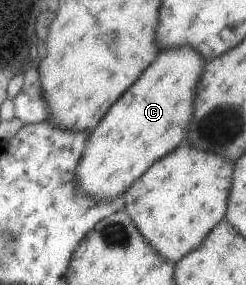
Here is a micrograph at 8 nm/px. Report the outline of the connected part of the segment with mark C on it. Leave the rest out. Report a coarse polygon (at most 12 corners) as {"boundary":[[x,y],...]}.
{"boundary":[[206,59],[155,61],[90,131],[80,190],[119,198],[180,145]]}

